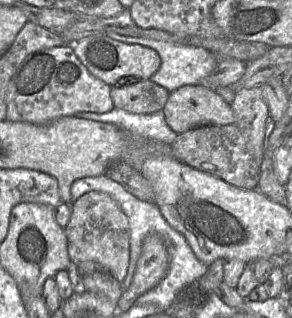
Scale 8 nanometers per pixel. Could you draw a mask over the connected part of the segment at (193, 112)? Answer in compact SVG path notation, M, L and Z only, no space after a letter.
M185 85L170 92L161 111L177 134L201 125L235 124L232 106L205 85Z

